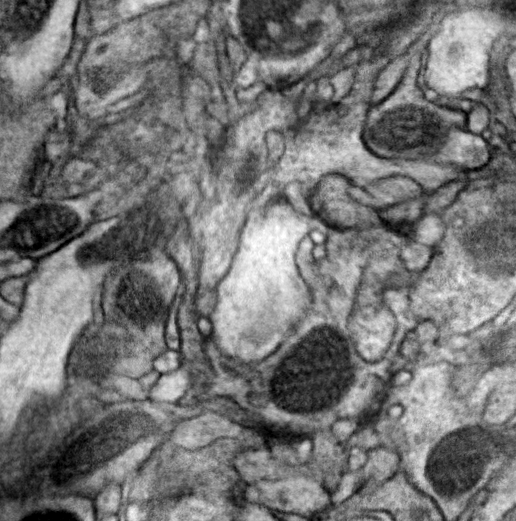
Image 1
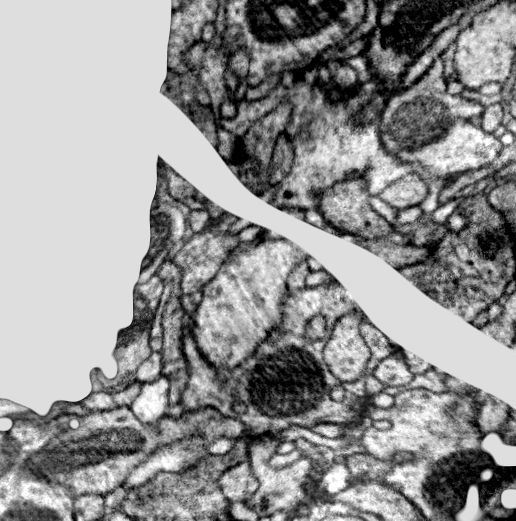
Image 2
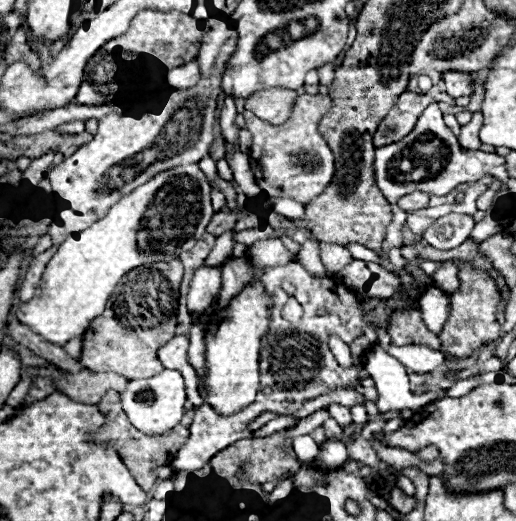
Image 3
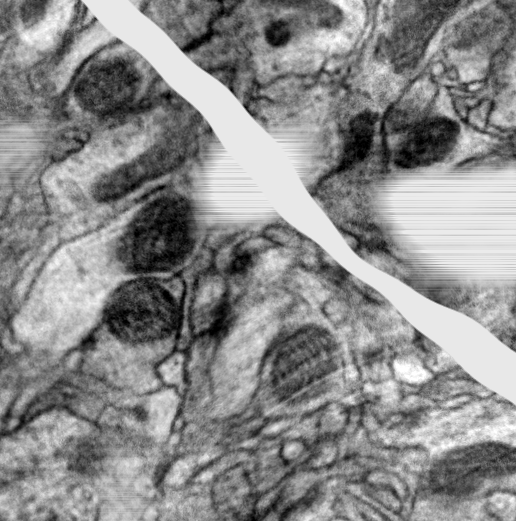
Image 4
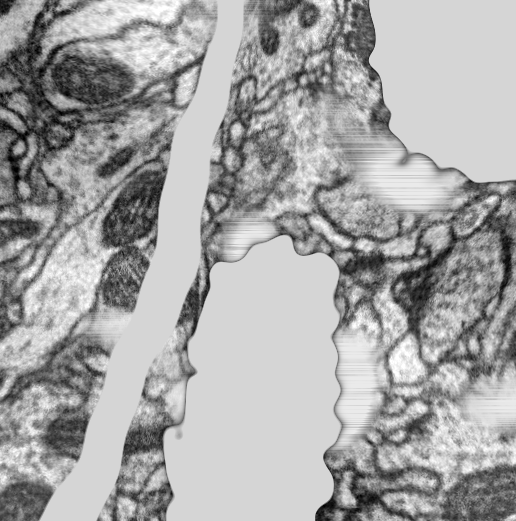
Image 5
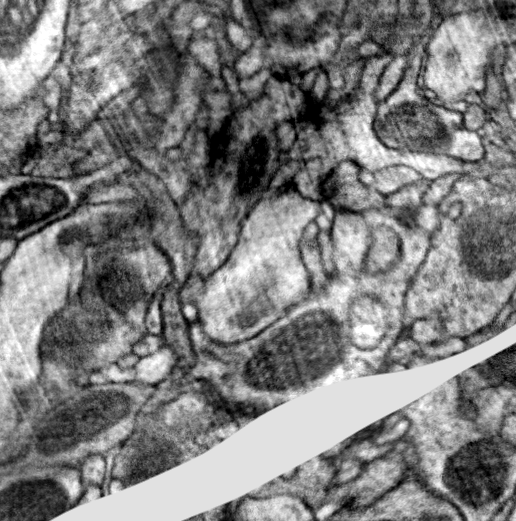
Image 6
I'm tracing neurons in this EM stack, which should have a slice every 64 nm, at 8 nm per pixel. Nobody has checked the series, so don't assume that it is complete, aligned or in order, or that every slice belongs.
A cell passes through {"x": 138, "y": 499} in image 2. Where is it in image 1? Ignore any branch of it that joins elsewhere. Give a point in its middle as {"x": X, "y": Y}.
{"x": 195, "y": 490}

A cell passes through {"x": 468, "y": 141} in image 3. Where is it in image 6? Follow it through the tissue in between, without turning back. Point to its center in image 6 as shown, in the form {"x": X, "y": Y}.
{"x": 476, "y": 118}

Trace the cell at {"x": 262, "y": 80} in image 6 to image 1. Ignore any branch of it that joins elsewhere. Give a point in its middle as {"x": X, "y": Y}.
{"x": 244, "y": 95}

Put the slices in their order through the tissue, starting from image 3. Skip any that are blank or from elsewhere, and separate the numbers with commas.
3, 4, 5, 2, 1, 6

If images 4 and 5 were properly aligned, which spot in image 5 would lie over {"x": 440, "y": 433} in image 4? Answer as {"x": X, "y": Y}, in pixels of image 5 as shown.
{"x": 458, "y": 453}

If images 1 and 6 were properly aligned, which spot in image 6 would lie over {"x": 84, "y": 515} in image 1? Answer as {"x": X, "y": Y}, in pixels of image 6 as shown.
{"x": 70, "y": 485}

